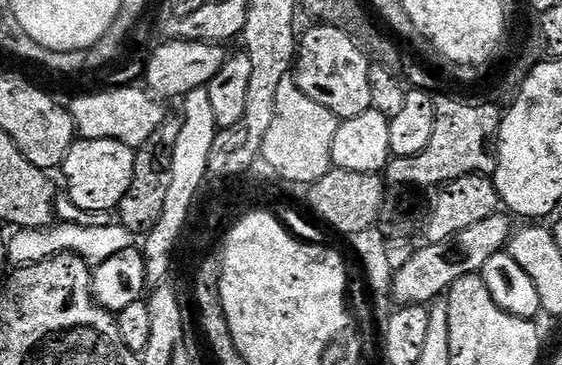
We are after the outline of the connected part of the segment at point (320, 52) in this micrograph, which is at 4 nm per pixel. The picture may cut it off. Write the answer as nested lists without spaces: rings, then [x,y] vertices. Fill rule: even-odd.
[[[316,24],[299,35],[298,57],[294,63],[294,77],[298,88],[334,112],[341,120],[362,116],[372,109],[370,100],[370,59],[360,45],[346,32],[333,26]]]

